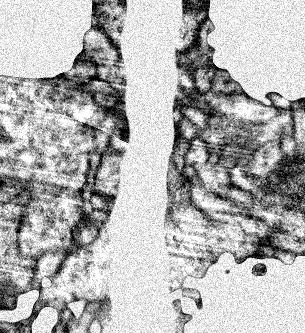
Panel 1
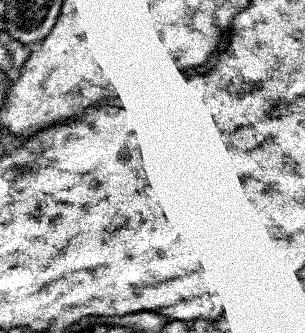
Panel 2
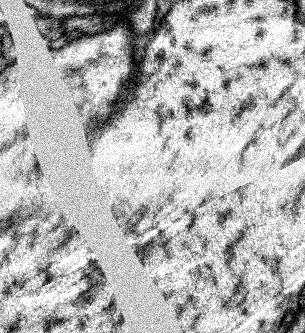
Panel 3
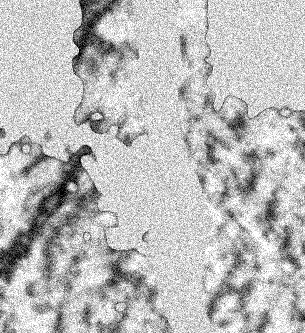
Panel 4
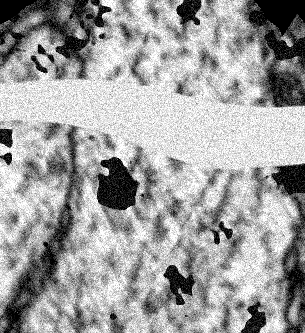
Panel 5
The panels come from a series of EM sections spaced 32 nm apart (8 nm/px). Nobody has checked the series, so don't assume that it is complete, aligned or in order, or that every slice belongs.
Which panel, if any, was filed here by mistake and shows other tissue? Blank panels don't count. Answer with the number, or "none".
1

